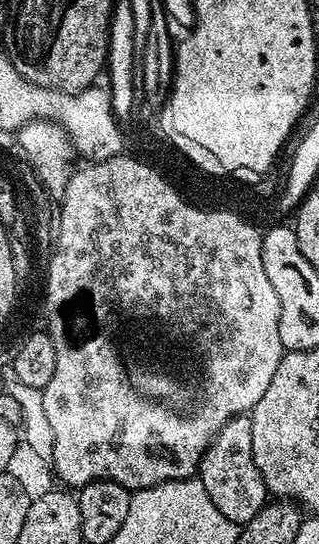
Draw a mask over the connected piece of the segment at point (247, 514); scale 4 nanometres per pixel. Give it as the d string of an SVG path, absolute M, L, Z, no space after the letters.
M235 415L226 421L226 425L222 425L202 457L198 478L206 493L210 493L210 501L218 505L222 517L234 524L249 523L269 502L270 496L262 481L262 473L258 473L258 465L254 465L252 420L248 415Z

